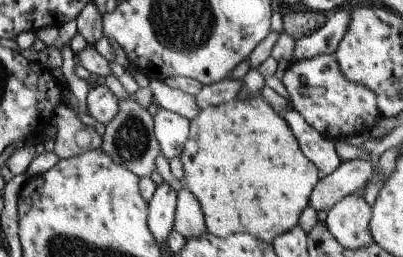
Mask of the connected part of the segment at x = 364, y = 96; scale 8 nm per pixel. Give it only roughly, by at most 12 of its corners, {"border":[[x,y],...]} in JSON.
{"border":[[332,54],[291,62],[289,105],[331,142],[369,133],[375,93]]}

